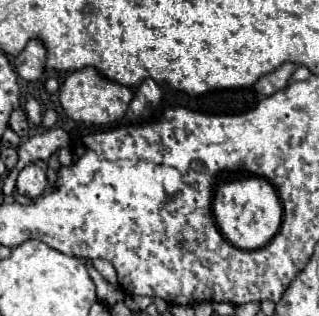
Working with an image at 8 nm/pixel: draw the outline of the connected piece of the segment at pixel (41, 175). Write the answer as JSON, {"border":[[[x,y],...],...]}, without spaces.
{"border":[[[29,164],[19,172],[17,178],[17,192],[35,200],[39,198],[47,188],[47,176],[37,164]]]}

